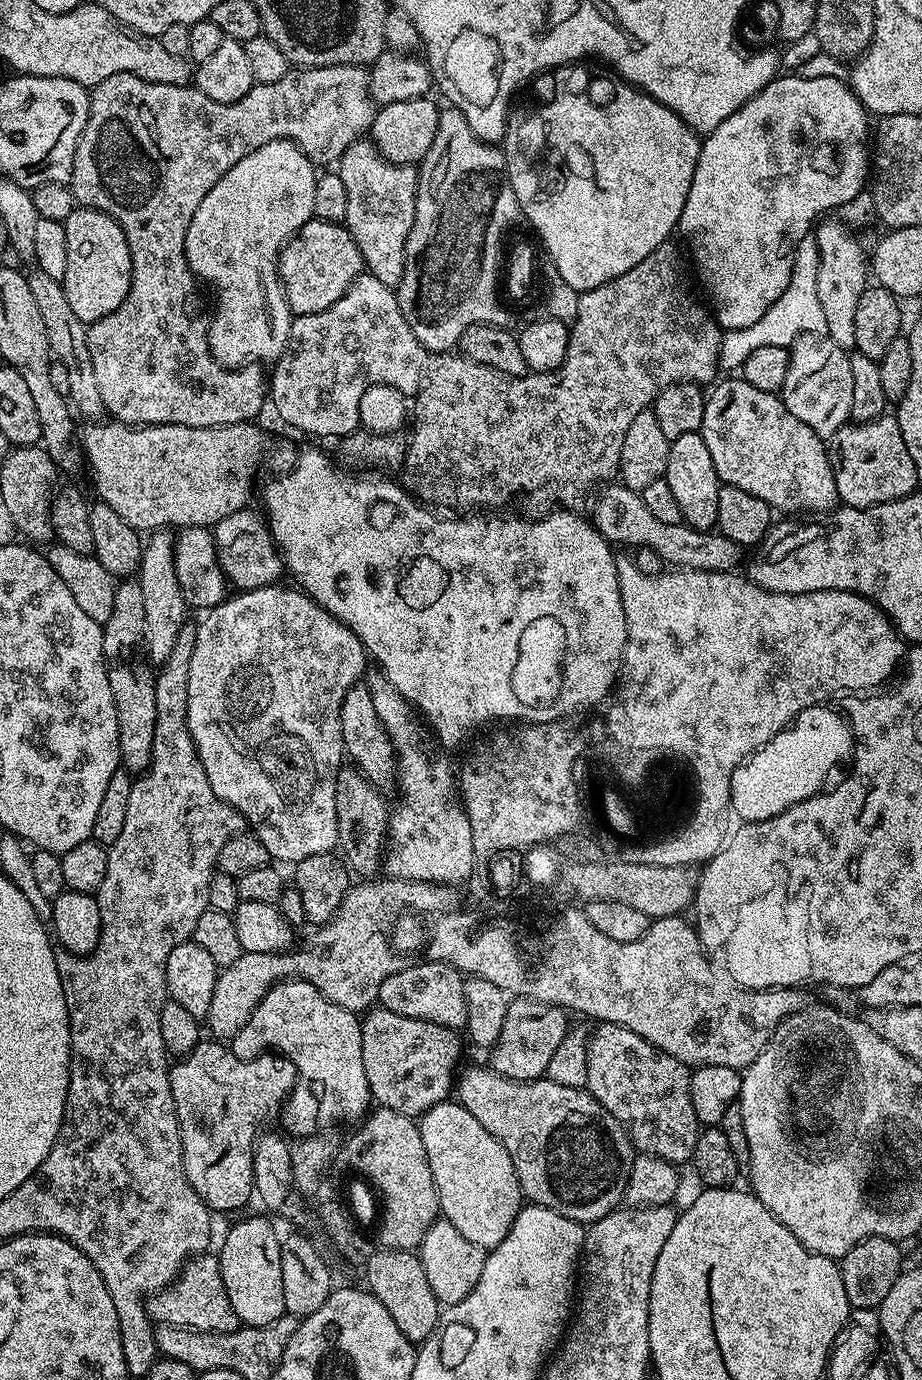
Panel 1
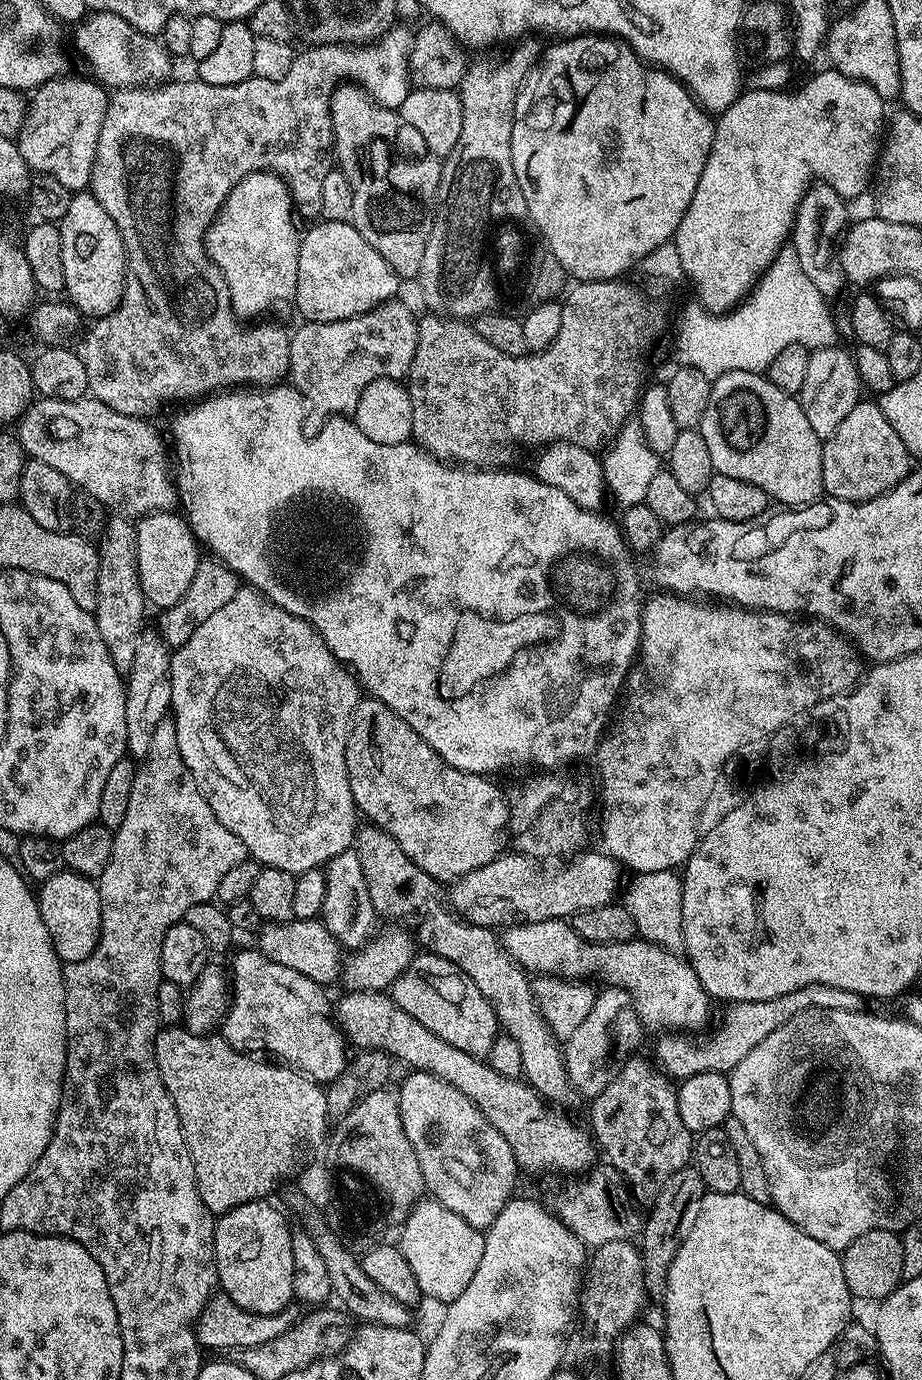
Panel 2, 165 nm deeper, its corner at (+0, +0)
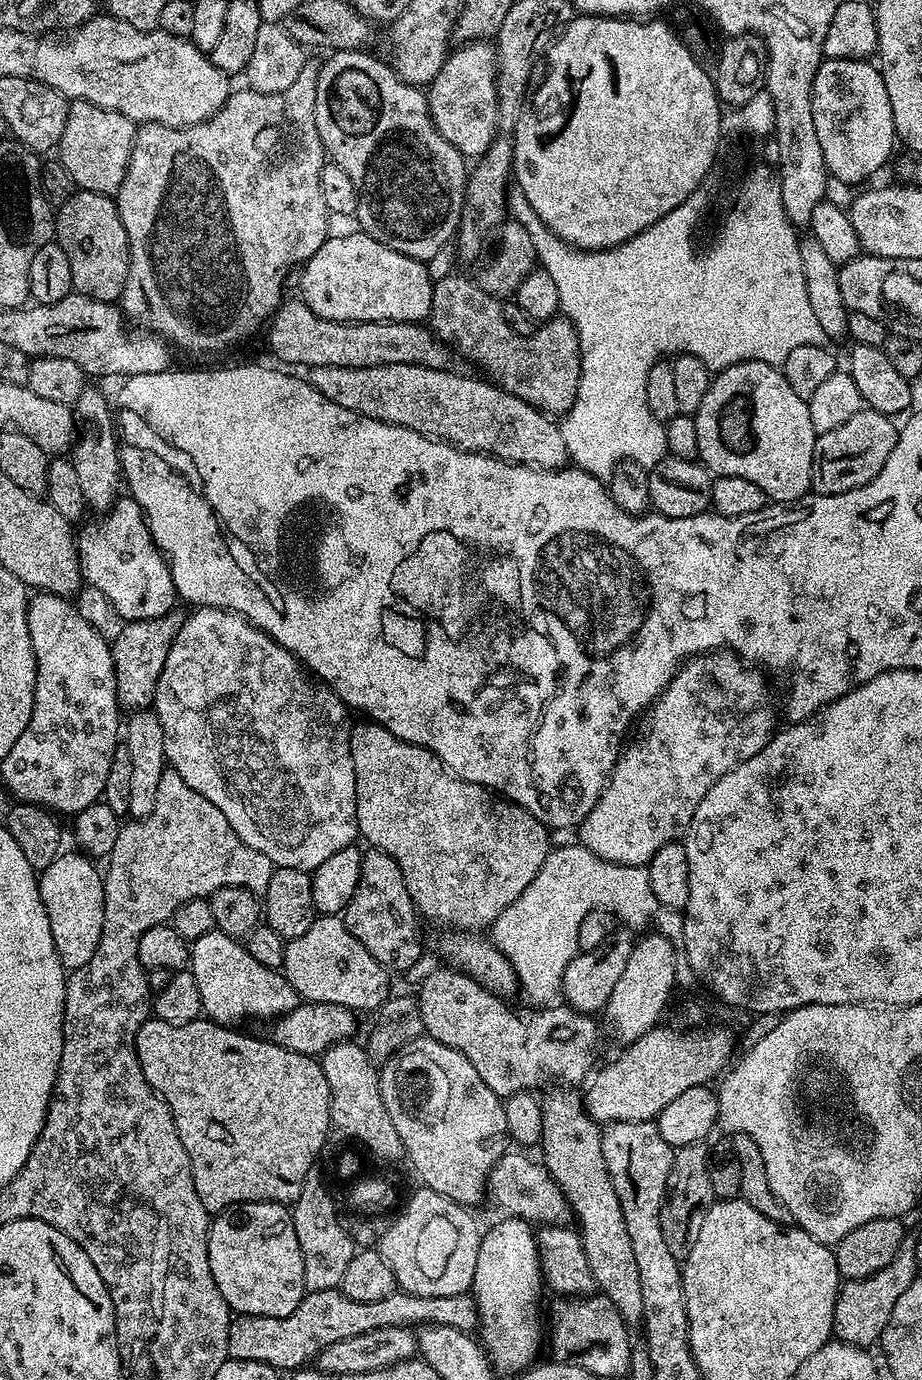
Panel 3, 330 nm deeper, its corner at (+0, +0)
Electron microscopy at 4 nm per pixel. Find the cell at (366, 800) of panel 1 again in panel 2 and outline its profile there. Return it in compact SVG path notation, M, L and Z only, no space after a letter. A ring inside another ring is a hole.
M361 827L356 833L354 847L362 862L362 872L366 874L366 888L370 890L370 902L374 902L377 917L401 920L405 924L401 925L408 930L416 928L415 943L419 947L421 944L425 953L454 962L458 970L468 975L470 982L474 982L490 1002L503 1035L518 1042L523 1079L545 1101L556 1106L566 1103L574 1096L574 1089L564 1065L561 1041L536 1005L529 973L504 948L501 937L493 929L470 924L457 915L446 903L445 889L444 892L440 889L443 888L441 881L414 866L414 862L406 858L406 850L381 828Z

